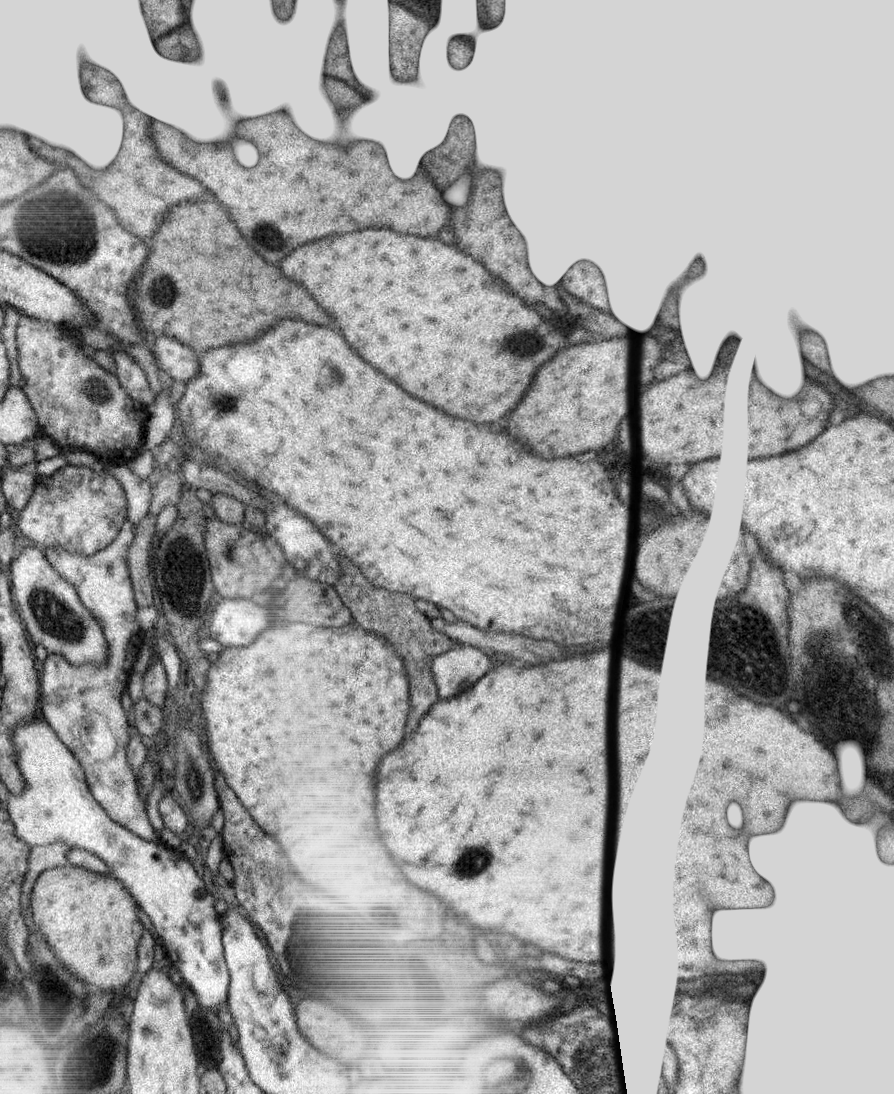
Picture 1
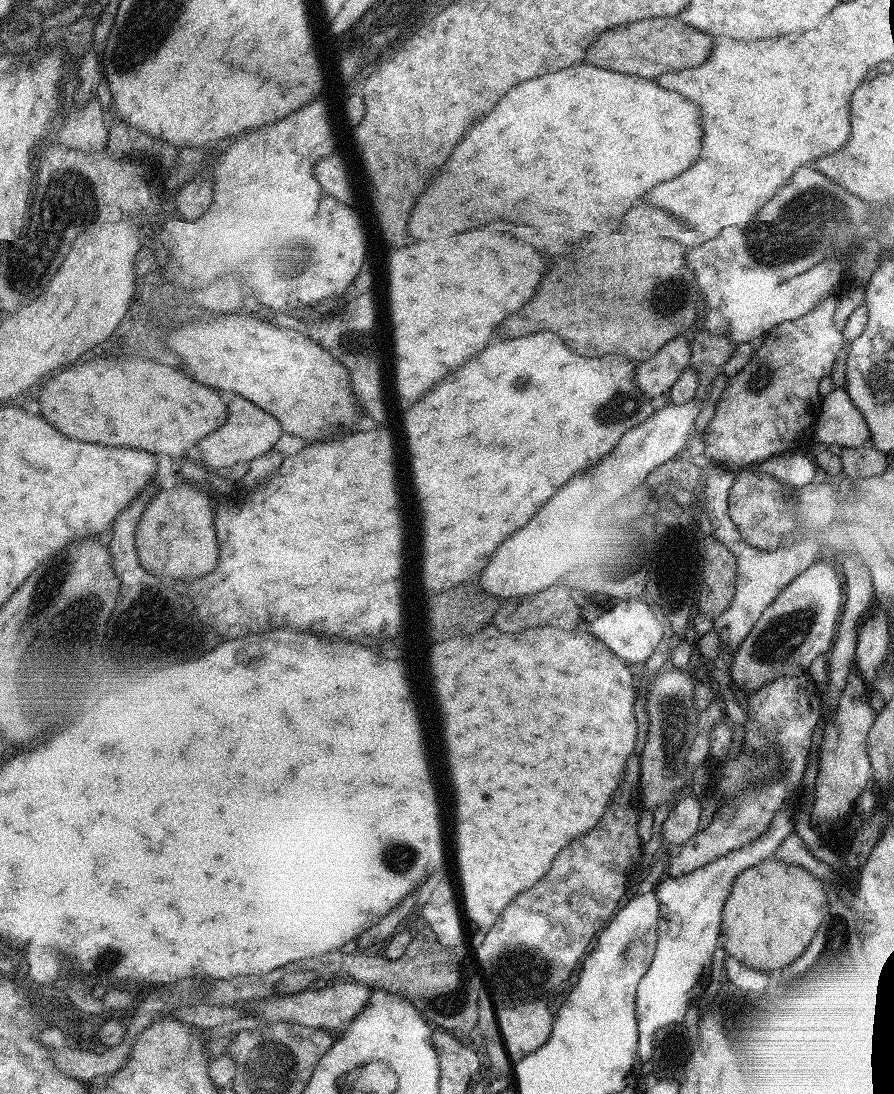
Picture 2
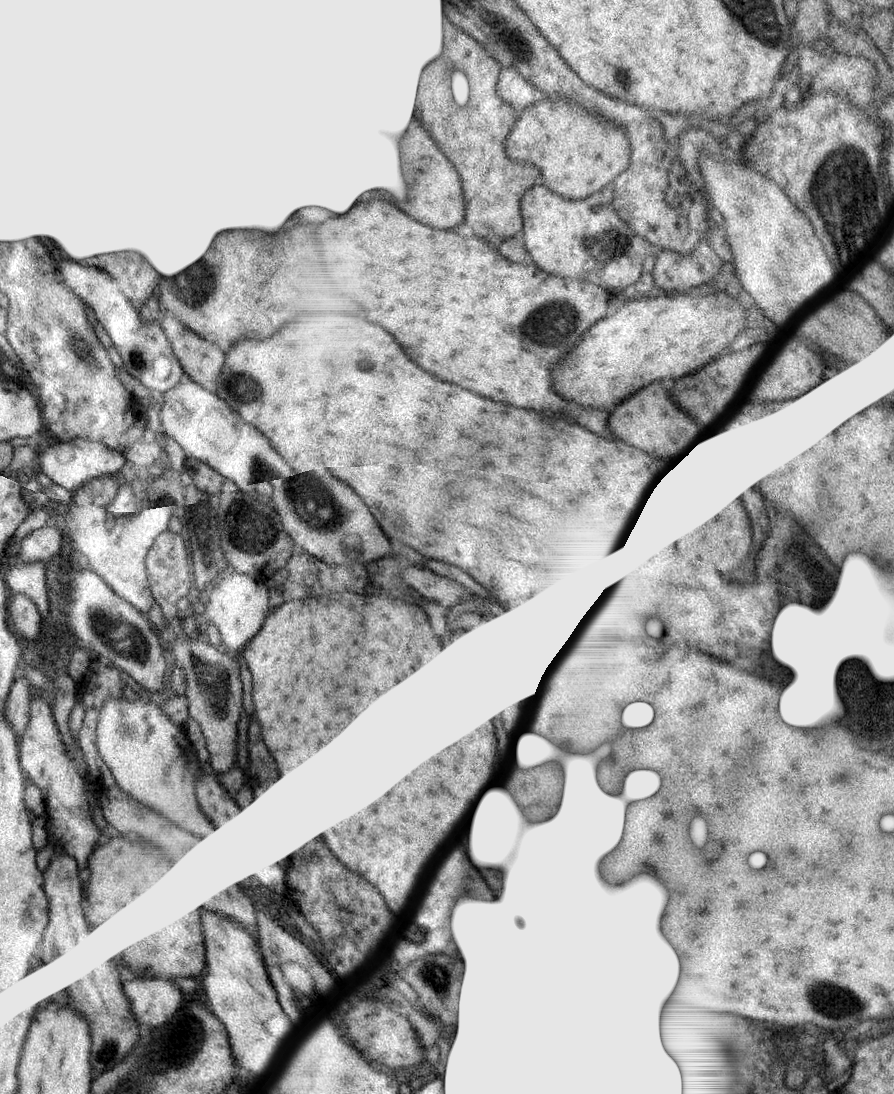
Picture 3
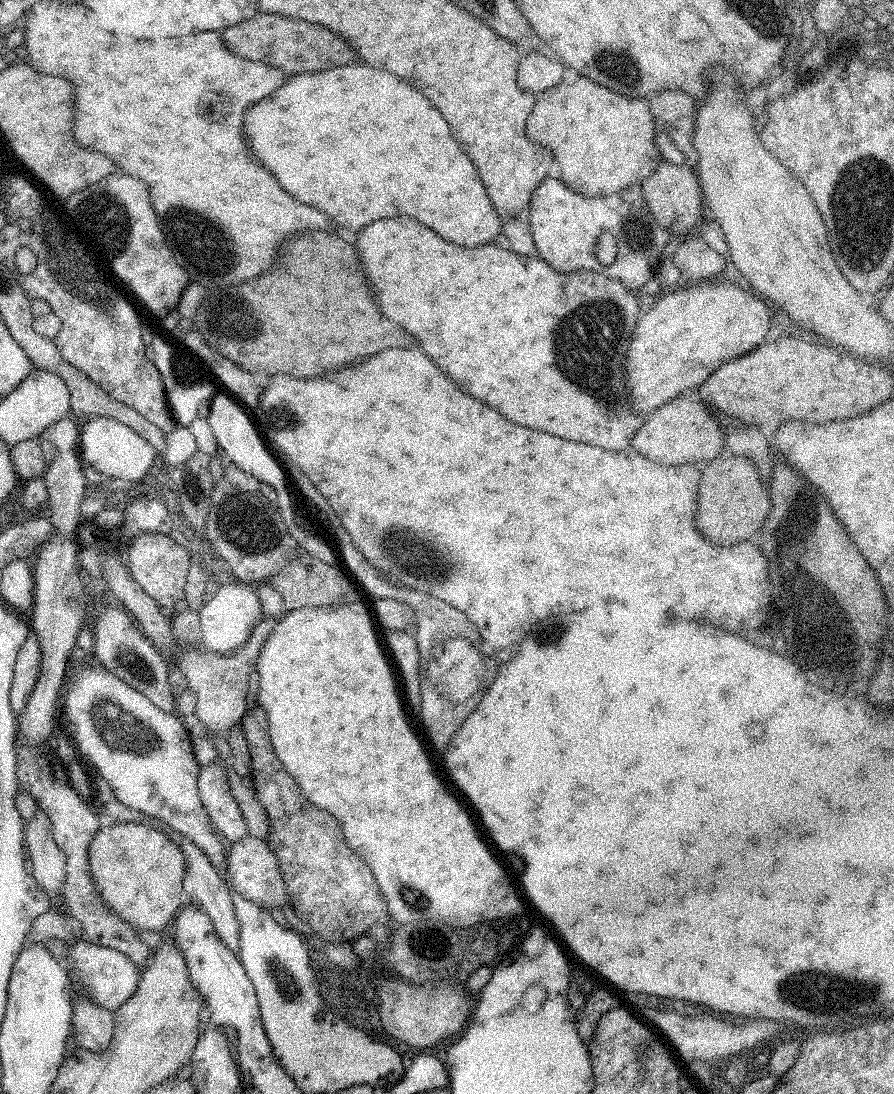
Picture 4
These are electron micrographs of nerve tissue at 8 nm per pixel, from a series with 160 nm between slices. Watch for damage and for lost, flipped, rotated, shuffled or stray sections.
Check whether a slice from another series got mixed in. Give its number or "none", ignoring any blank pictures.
none

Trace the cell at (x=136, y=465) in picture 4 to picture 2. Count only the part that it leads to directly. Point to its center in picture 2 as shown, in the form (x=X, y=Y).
(x=791, y=468)

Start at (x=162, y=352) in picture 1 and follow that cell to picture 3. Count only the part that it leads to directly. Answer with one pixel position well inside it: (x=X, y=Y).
(x=204, y=361)

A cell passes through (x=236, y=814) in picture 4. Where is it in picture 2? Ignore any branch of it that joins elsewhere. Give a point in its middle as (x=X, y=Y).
(x=681, y=825)

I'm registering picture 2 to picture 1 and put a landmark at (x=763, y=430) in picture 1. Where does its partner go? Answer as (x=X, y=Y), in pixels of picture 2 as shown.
(x=128, y=426)

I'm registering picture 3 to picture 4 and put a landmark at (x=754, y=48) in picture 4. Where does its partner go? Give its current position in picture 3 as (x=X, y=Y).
(x=737, y=38)

